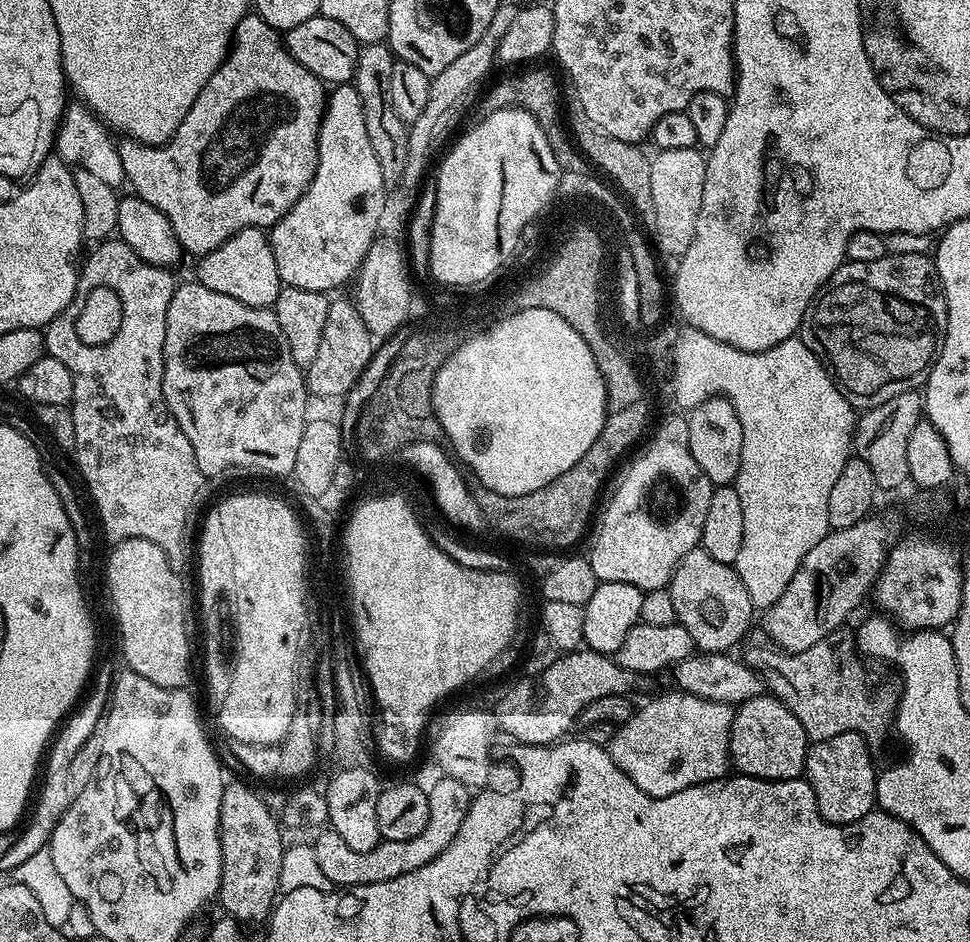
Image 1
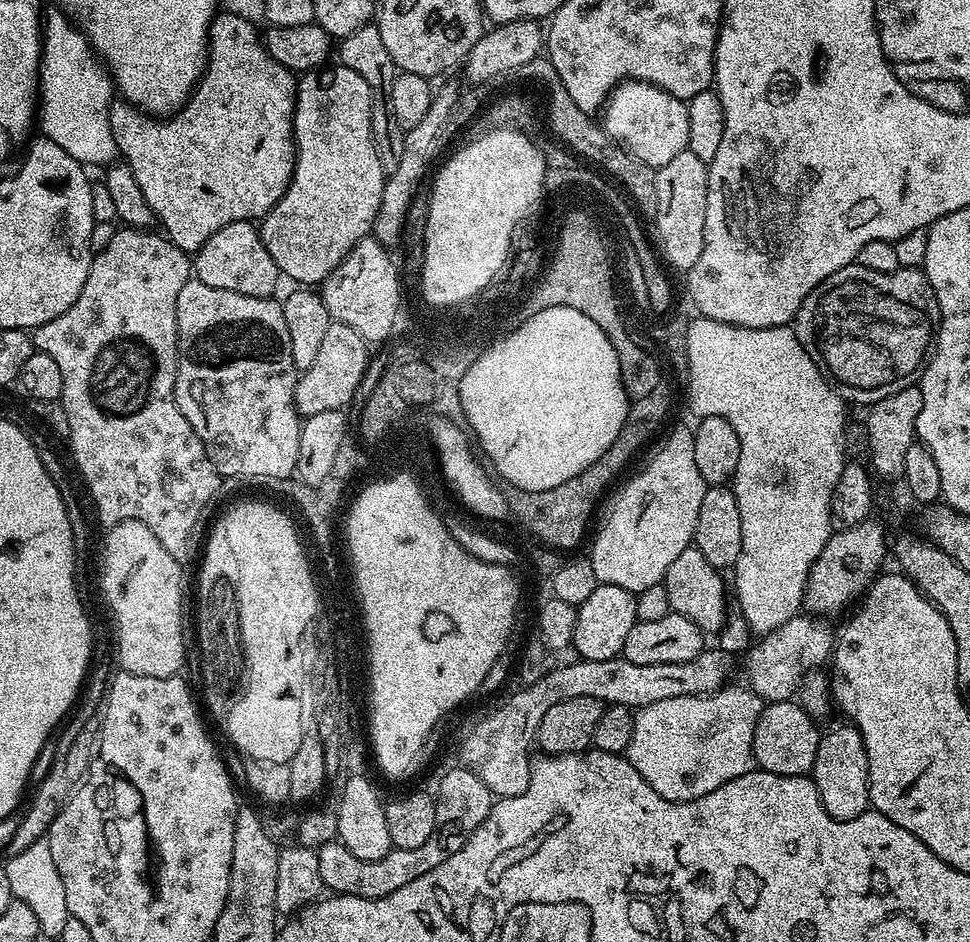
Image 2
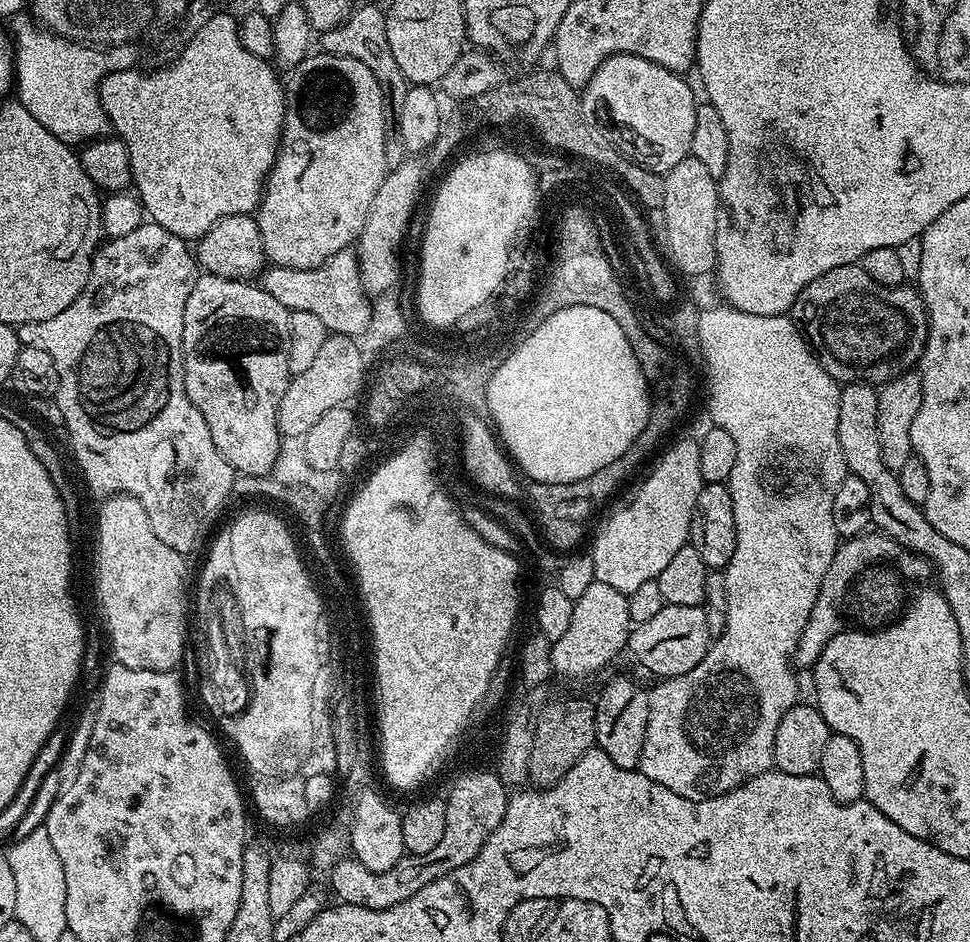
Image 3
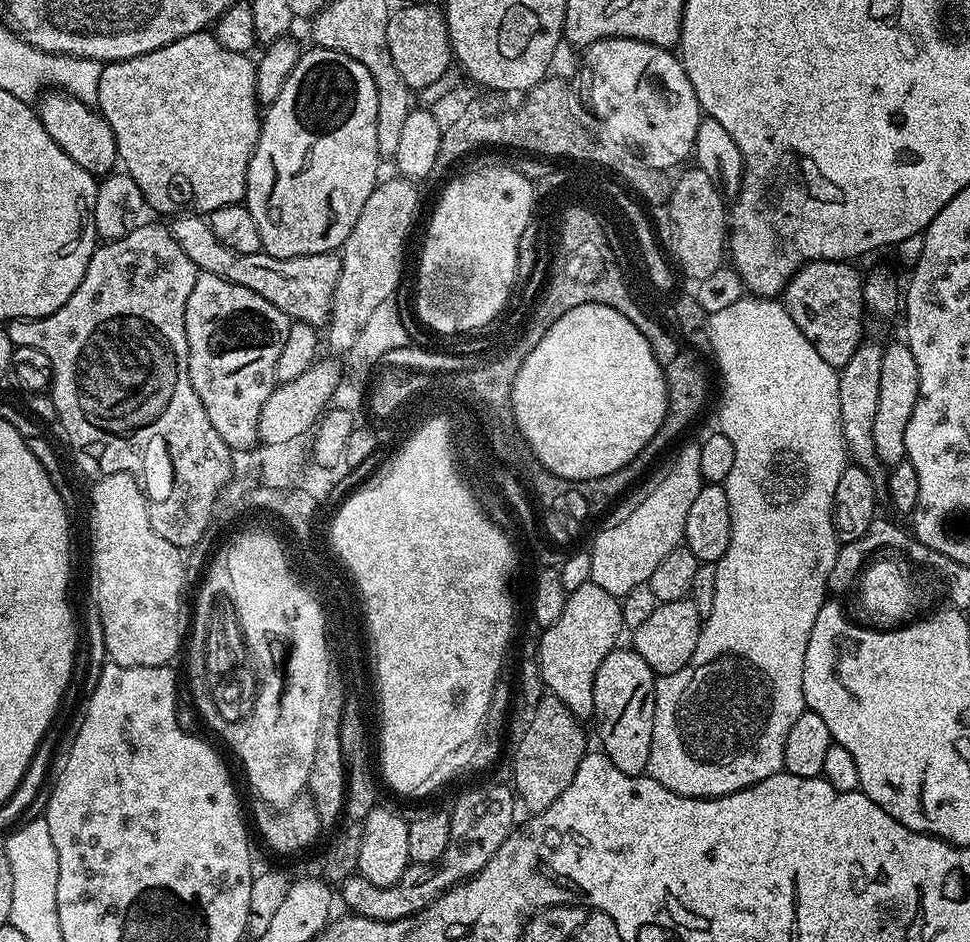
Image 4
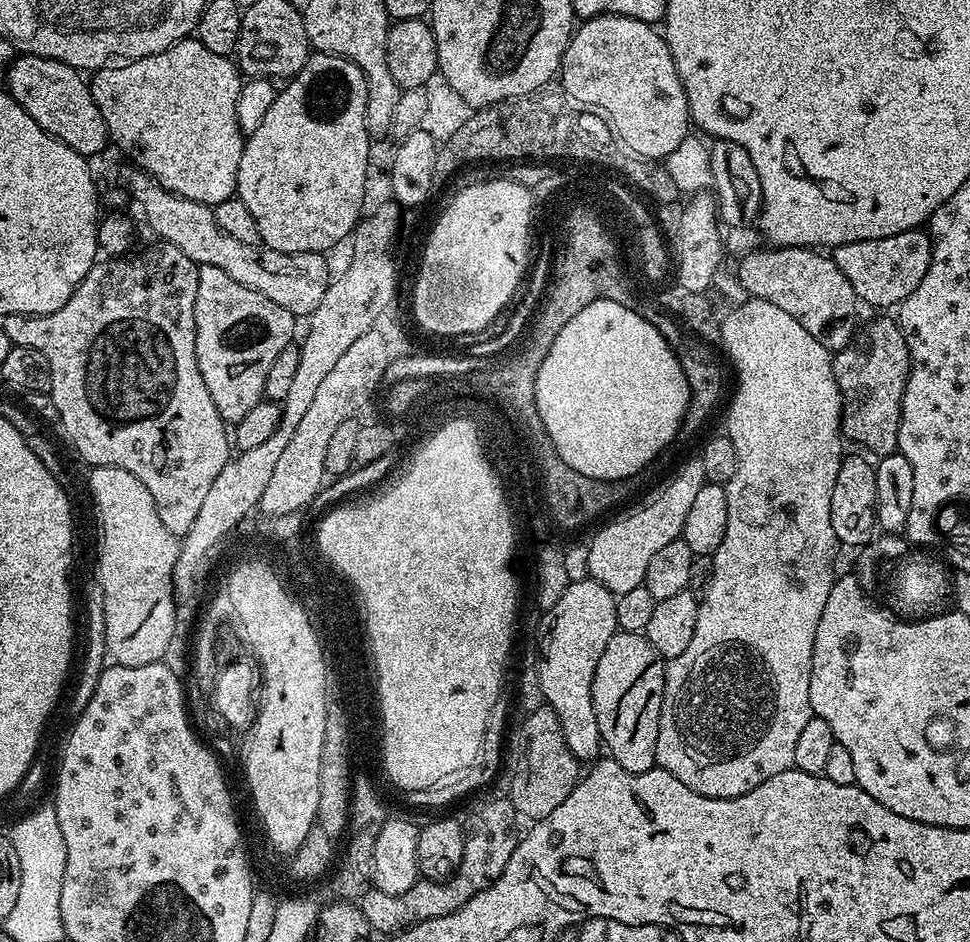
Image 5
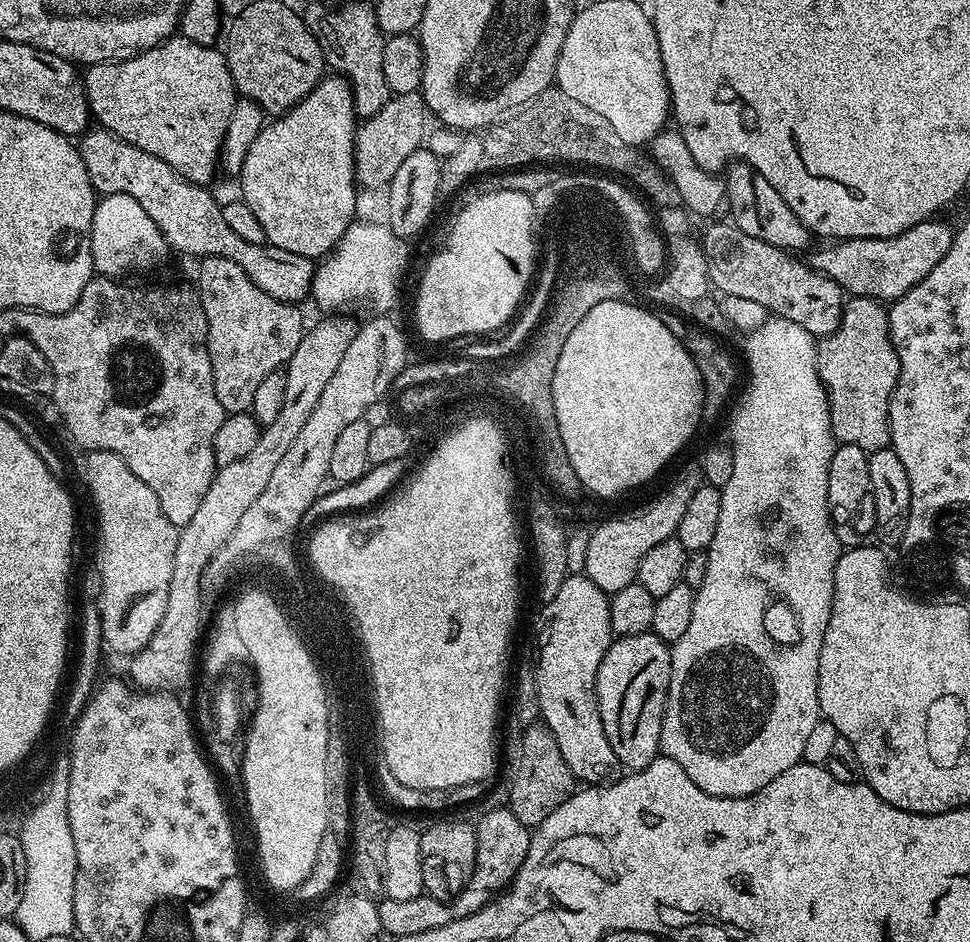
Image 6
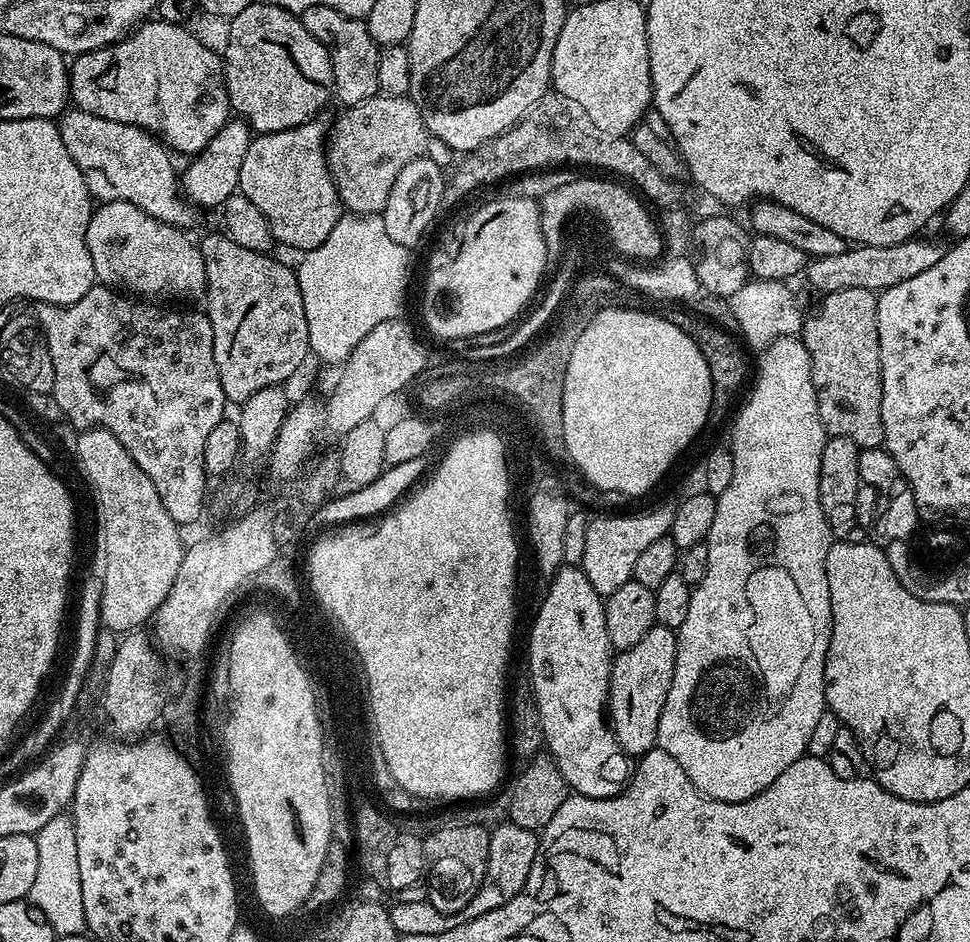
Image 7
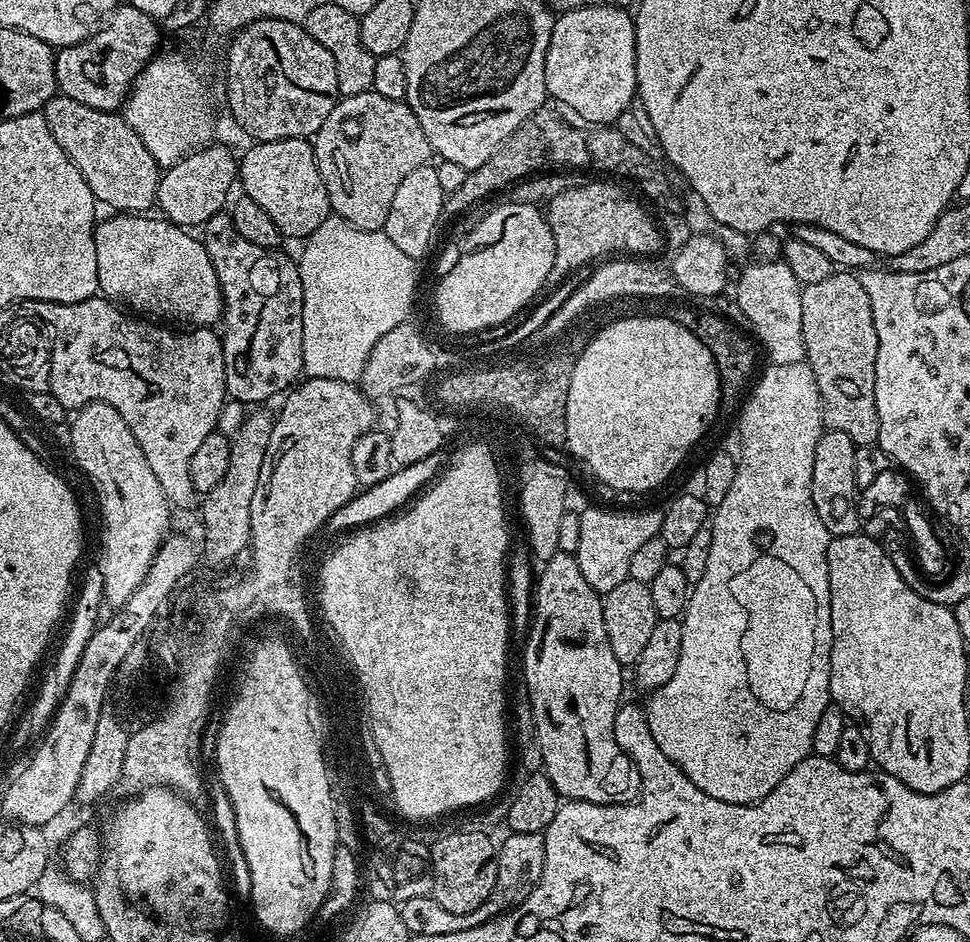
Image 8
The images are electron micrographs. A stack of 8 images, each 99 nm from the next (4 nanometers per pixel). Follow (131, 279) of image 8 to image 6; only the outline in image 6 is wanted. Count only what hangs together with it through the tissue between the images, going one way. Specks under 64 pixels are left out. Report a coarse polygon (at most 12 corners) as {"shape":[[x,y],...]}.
{"shape":[[130,194],[101,195],[90,230],[93,269],[148,272],[170,255]]}

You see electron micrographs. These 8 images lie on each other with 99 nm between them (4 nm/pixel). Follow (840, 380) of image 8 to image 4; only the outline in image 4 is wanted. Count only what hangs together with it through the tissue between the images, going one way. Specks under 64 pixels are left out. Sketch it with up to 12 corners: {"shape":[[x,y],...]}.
{"shape":[[889,343],[874,418],[881,465],[906,459],[906,425],[918,402],[918,362]]}

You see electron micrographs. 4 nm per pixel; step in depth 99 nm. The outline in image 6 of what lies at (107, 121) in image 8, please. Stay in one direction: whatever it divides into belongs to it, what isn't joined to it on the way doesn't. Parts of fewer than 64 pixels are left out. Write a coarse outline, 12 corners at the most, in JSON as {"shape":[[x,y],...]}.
{"shape":[[96,126],[97,193],[130,194],[169,249],[230,258],[266,294],[308,300],[313,257],[238,238],[221,201]]}

